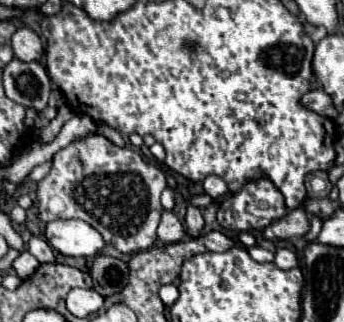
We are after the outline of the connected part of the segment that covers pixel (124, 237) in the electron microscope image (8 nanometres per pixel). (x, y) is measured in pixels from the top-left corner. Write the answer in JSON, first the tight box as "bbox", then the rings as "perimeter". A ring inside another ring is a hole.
{"bbox":[35,134,165,254],"perimeter":[[[103,134],[75,138],[53,156],[51,172],[37,184],[35,206],[41,222],[57,218],[79,218],[91,224],[107,244],[131,254],[153,246],[161,218],[161,192],[165,176],[159,168],[143,162],[131,148],[119,148]]]}

